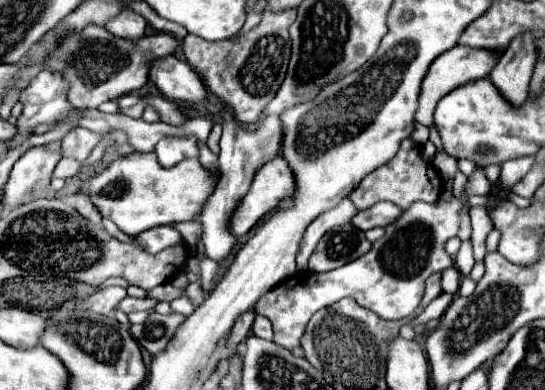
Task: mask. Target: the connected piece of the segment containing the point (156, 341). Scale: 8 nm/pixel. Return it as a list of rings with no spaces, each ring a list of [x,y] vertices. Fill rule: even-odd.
[[[154,311],[142,325],[132,325],[130,331],[132,331],[132,337],[138,341],[138,345],[148,349],[154,355],[162,351],[162,347],[166,347],[170,337],[174,337],[174,331],[182,323],[182,319],[186,317],[180,313],[160,315]]]

